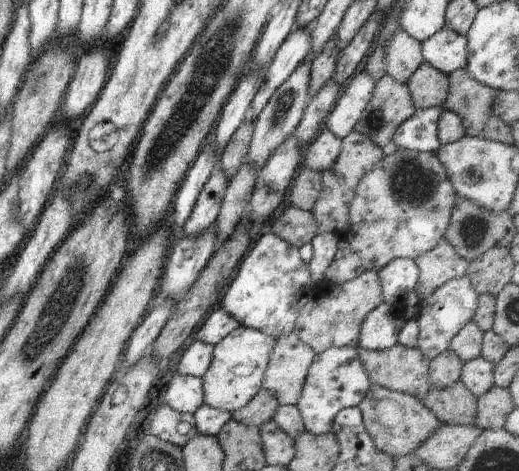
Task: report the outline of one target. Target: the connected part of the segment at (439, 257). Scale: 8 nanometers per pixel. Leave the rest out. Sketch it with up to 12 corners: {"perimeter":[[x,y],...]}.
{"perimeter":[[445,239],[413,262],[419,269],[415,292],[421,300],[469,264]]}

